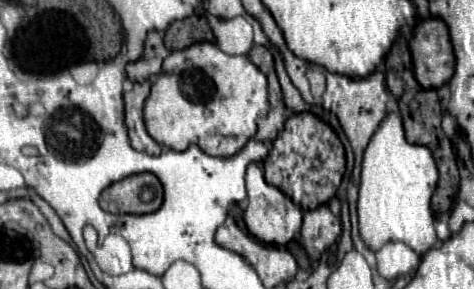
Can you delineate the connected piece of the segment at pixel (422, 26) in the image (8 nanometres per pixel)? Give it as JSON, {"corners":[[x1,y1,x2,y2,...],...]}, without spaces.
{"corners":[[429,17,417,21,409,41,413,71,423,89,439,89,453,75,453,47,443,19]]}

